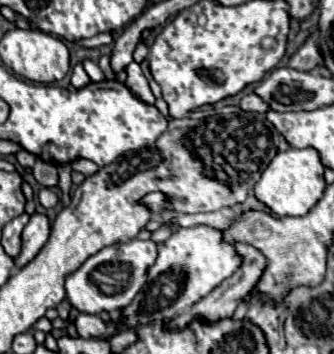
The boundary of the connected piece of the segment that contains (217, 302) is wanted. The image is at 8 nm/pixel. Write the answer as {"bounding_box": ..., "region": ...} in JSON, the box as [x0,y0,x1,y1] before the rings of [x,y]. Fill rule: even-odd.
{"bounding_box":[168,241,268,329],"region":[[[242,241],[236,243],[236,251],[244,257],[242,267],[240,267],[230,279],[226,279],[226,283],[222,283],[222,285],[216,287],[210,295],[206,295],[206,299],[198,301],[188,313],[174,317],[174,319],[172,319],[172,325],[168,325],[170,329],[182,329],[182,327],[184,327],[186,323],[190,323],[190,319],[194,319],[196,315],[200,315],[200,317],[206,319],[206,321],[214,321],[214,319],[222,319],[222,317],[232,317],[232,313],[234,313],[236,307],[242,303],[242,299],[246,299],[246,297],[256,289],[256,285],[258,285],[262,273],[266,271],[266,265],[268,265],[268,261],[264,259],[264,253],[262,253],[260,249],[248,245],[248,243],[242,243]]]}

